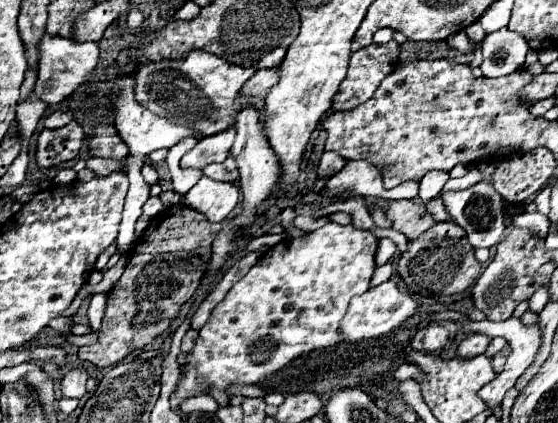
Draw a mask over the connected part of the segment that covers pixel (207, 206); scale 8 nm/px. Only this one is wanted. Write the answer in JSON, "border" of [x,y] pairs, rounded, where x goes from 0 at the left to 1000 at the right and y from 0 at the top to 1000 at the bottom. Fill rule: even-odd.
{"border":[[[362,418],[330,466],[326,480],[366,504],[376,522],[398,522],[427,480],[427,447],[419,433],[384,428]]]}

